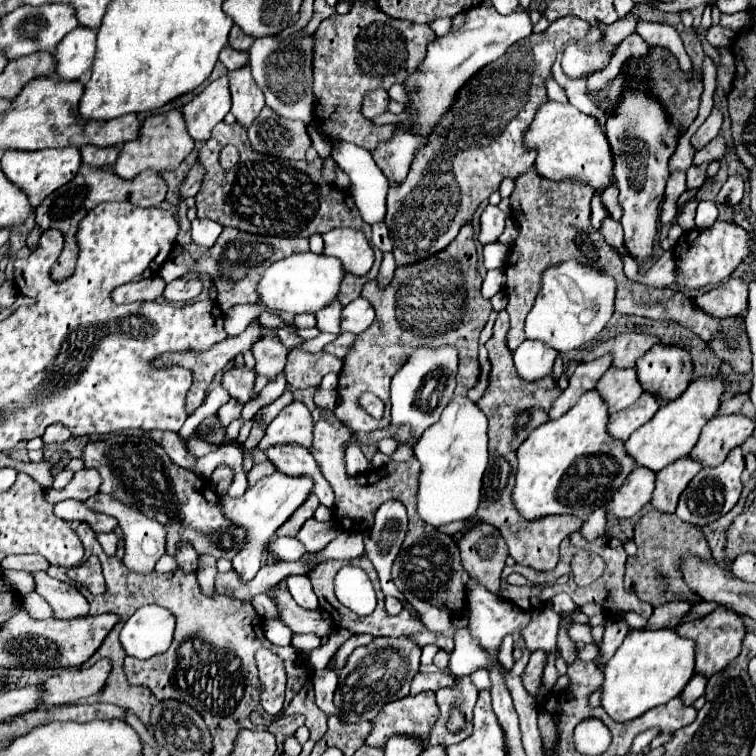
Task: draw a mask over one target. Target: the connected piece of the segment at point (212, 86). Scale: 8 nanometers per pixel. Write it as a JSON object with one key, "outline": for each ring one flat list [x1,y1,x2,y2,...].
{"outline":[[220,76,210,82,200,94,196,94,184,108,184,120,188,126,188,134,194,140,208,140,212,128,222,122,222,118,230,112,230,92,228,92,228,76]]}

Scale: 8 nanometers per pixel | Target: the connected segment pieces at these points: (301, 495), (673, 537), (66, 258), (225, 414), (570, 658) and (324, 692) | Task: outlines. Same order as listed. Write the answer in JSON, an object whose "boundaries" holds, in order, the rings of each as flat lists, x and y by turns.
{"boundaries":[[[276,472,272,476,260,478,252,488,248,488,242,496,220,496,218,506,224,512,232,524,238,528,244,528,246,532,246,544,238,552,238,556,232,560,232,568,242,576,242,580,250,580,256,576,256,572,262,566,262,556,264,556,264,546,266,542,276,534,276,530,294,514,294,510,306,500,306,496,312,492,312,480,308,476,302,478,292,478,284,476,282,472]],[[654,508,648,510,636,524,634,528,634,540,638,544,638,552,628,558,626,562,626,574,624,574,624,588,628,592,642,592,640,598,652,606,664,604,664,592,660,592,658,584,654,582,656,572,662,572,670,580,670,594,666,594,666,602,672,600,686,600,686,602,702,602,702,598,696,592,690,592,690,588,684,584,682,578,682,558,688,554,700,556,702,560,712,560,712,550,702,536,698,526,684,524,676,514,666,514,666,512,656,512]],[[82,164,78,174,74,176,74,180,70,180,68,184,64,184,56,192,52,192,48,198,44,198,40,208,46,208,46,212,36,212,36,222,40,224,42,230,60,228,68,240,62,256,56,260,56,264,52,268,52,278,64,280,74,270,76,252,78,252,76,242,74,242,74,232,76,232,80,218,84,218,86,212,90,212,94,206,98,206,102,202,130,202,134,206,156,206,164,200,166,190,168,190,168,184,160,174,156,174,156,170,144,170,136,178,124,180,118,174,114,174,114,170,110,170,110,168,88,168,88,164]],[[230,398,230,400,218,410,218,418,220,418,220,422,222,422,224,426,228,426,232,420,240,418,242,408,244,408,244,404,240,404,236,398]],[[560,622,560,656,572,664,578,656,576,656,576,650,574,650,574,642,570,638,566,638,566,630,562,628,562,622]],[[316,668,314,672,314,692,316,692,316,704,320,706,320,710,328,712,328,714,336,714,338,710,332,704,332,696,338,684,338,674,334,670,324,670,324,668]]]}

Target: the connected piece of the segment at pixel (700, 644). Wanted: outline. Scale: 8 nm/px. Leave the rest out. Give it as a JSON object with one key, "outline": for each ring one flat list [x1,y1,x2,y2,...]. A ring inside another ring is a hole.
{"outline":[[718,606,714,612,694,620,694,622,684,622,676,628,680,636,692,638,696,642,696,672,704,676,712,676,720,670,724,670,742,650,742,640,746,636,746,626,740,614,726,610,724,606]]}

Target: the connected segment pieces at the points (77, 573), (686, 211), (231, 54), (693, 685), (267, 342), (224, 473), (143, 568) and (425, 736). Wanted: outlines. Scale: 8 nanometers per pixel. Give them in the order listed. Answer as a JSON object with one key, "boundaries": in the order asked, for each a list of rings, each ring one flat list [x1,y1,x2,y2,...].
{"boundaries":[[[90,556,86,562,70,568,68,570,68,578,72,578,74,582,86,586,92,594,104,594,106,592,100,560,96,556]],[[688,200,680,212,680,216,676,218,676,224,684,230,684,232,690,232,694,228,694,210,696,210,698,202,696,200]],[[224,48,220,52,220,62,228,68,228,70,238,70,242,66,248,64,248,52,238,52,234,48]],[[694,674,692,680,686,684,686,688,682,690,680,698,682,698,686,704,692,704,696,698,700,698,700,696,704,694,706,682,708,682,708,678,702,678,702,676,696,676,696,674]],[[268,334,252,346,252,354,256,358,256,374,274,380,284,370,288,350,280,344,276,334]],[[220,464,220,466,212,472,210,482,212,482,212,486,214,486,216,492,226,492,226,488,228,488,230,482,232,482,232,468,228,468,226,464]],[[96,494,92,498,86,500,86,506,94,512,104,512,104,514,110,514,118,520,118,524,122,526,124,530,124,544,126,544,126,554,124,554,124,564,128,566,128,570,136,572,136,574,148,574,154,570,158,558,166,552,166,530,160,522,152,520,152,518,146,518,142,512,138,512,136,508,128,508,126,504,118,502,116,498,108,496,108,494]],[[430,690,394,700,374,718,374,730,366,738,366,744,380,748,396,734,414,734,416,740,426,744,438,718,440,708,436,704,436,694]]]}

